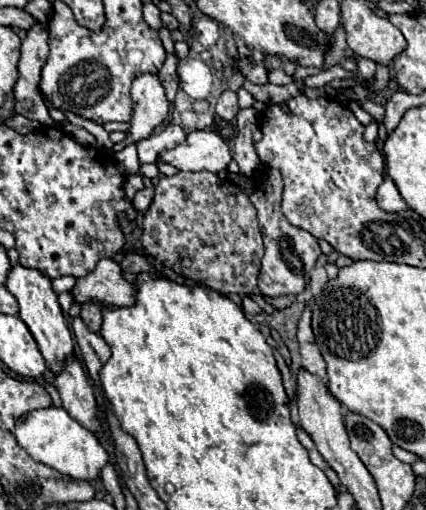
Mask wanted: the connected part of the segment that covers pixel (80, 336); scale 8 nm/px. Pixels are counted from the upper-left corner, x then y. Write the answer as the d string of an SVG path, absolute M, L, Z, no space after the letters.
M72 318L72 330L76 336L76 342L80 346L82 358L86 362L88 374L98 382L98 372L104 366L104 360L108 360L110 356L110 348L104 342L104 338L100 334L94 334L88 330L88 326L82 322L82 318Z

